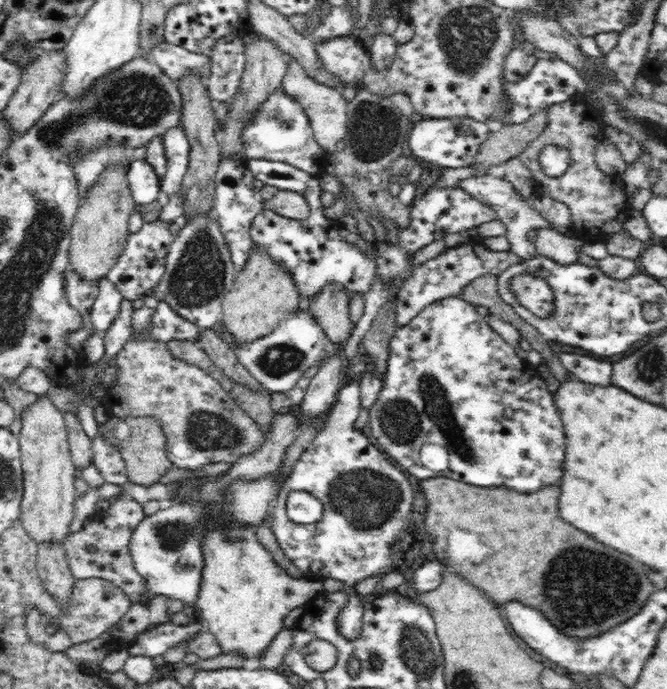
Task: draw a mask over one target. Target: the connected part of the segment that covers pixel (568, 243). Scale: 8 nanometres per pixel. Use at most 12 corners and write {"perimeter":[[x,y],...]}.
{"perimeter":[[551,228],[534,230],[537,255],[579,264],[584,242]]}

